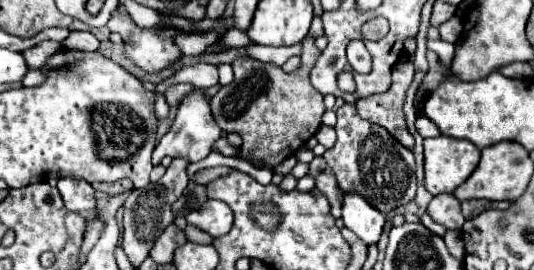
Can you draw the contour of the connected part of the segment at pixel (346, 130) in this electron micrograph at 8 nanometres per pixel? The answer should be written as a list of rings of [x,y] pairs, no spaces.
[[[344,103],[338,111],[336,123],[336,145],[324,153],[326,163],[332,167],[342,191],[356,189],[362,193],[370,205],[380,209],[382,213],[390,213],[392,209],[406,205],[416,195],[416,165],[410,149],[400,145],[386,129],[368,119],[362,119],[354,107],[354,103]]]

